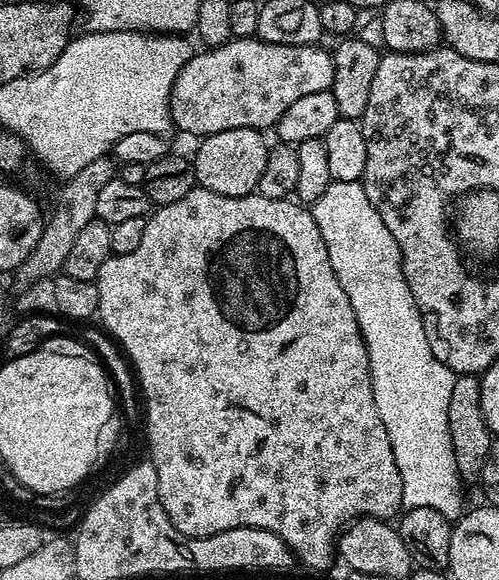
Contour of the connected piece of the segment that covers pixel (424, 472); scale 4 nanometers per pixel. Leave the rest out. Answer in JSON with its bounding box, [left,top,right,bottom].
[311,181,466,519]

